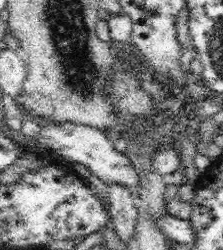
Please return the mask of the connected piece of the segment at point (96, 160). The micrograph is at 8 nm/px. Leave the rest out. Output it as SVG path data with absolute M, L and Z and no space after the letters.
M65 121L64 123L48 122L42 127L33 122L22 127L22 135L26 140L34 140L49 144L51 150L62 158L70 160L73 164L84 164L91 170L91 174L96 174L107 184L125 184L130 190L135 191L140 182L140 175L136 174L130 159L114 147L114 137L105 133L103 130L84 125Z

